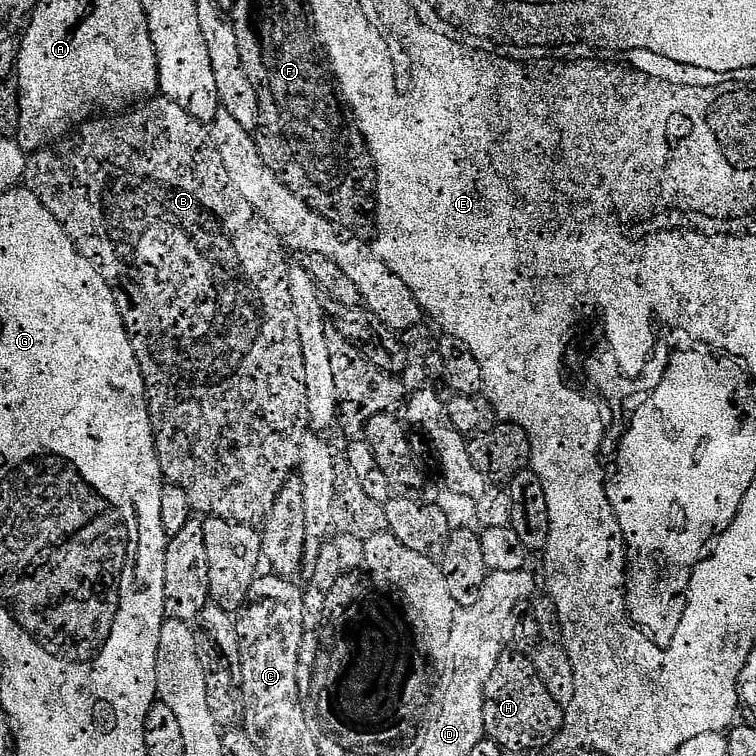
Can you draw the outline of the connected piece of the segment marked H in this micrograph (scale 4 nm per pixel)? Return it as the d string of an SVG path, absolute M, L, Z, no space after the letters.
M515 650L501 651L493 672L484 684L484 730L487 739L500 745L501 749L520 748L523 744L532 744L551 732L559 733L564 721L564 708L554 698L550 698L550 690L538 678L538 670L525 653Z

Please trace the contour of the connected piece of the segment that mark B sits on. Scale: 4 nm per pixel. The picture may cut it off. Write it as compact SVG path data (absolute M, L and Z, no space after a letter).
M149 98L139 106L125 111L123 114L108 114L105 116L108 116L105 120L96 120L97 118L89 119L87 122L79 125L71 134L65 136L64 139L57 140L56 143L48 144L44 148L39 148L38 151L31 153L26 162L23 183L36 195L38 202L42 202L42 206L46 206L46 210L50 210L50 214L54 214L56 221L66 230L68 237L75 242L76 250L94 265L100 277L110 286L110 290L118 302L118 310L122 314L122 322L126 326L128 337L134 346L134 354L138 358L140 369L144 375L144 385L148 395L148 413L152 419L152 433L156 439L156 453L158 454L158 462L160 463L160 469L165 481L170 484L177 484L182 490L186 490L186 498L190 498L193 509L197 513L205 512L203 514L205 517L231 520L237 524L247 524L249 526L255 525L255 520L260 522L267 517L269 510L274 506L276 496L280 492L280 487L284 484L286 476L285 473L280 473L284 468L284 464L280 459L283 458L284 451L288 448L288 439L295 434L296 427L300 424L300 412L302 416L308 398L308 384L304 380L304 355L302 354L302 342L300 341L300 323L296 317L295 310L292 309L292 299L288 289L290 261L284 257L284 254L286 254L285 243L267 225L267 222L259 216L254 206L250 202L246 202L246 198L242 196L241 191L230 180L230 174L226 172L225 163L222 162L222 155L215 148L206 124L199 121L198 118L192 117L182 106L178 106L178 102L167 98Z

